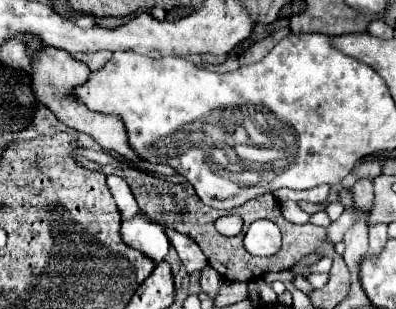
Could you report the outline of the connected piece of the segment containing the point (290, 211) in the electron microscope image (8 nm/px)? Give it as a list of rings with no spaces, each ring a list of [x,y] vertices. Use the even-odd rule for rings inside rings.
[[[295,201],[281,203],[281,211],[283,211],[283,217],[291,223],[307,223],[309,221],[309,215],[305,211],[301,211]]]

